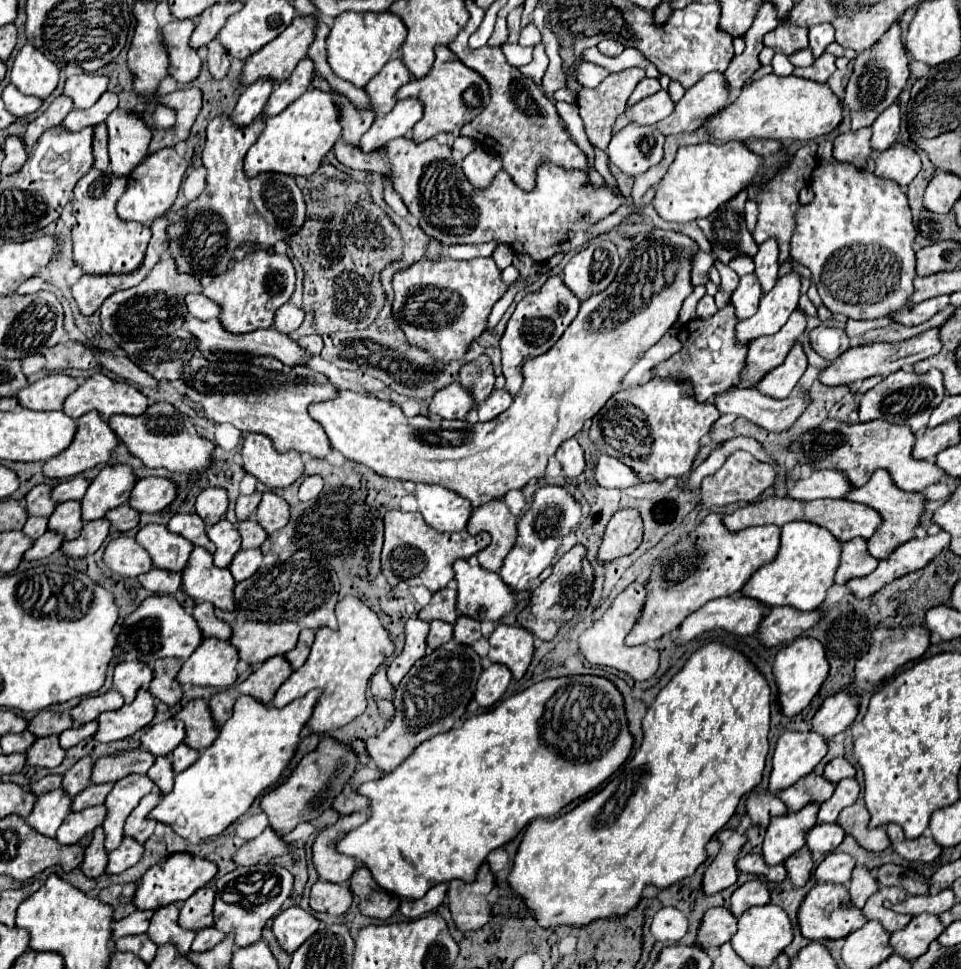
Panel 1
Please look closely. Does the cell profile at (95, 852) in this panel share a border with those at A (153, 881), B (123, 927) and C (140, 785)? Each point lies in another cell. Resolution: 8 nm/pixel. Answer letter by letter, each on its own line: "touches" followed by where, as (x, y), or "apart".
A: apart
B: apart
C: touches (104, 838)

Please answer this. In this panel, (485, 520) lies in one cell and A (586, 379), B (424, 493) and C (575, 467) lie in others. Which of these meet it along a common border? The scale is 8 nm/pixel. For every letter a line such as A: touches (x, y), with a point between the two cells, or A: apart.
A: touches (486, 502)
B: touches (468, 518)
C: apart

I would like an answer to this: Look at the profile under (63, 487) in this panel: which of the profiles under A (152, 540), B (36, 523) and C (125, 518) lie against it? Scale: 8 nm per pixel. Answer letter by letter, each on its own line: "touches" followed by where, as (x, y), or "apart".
A: apart
B: apart
C: apart

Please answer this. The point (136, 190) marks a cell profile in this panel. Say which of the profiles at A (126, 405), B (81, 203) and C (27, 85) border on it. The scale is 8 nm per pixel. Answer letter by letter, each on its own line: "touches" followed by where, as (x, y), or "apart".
A: apart
B: touches (118, 201)
C: apart

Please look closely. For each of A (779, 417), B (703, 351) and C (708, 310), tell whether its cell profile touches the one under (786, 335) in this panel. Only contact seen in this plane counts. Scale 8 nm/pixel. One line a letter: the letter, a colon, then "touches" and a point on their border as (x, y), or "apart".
A: touches (745, 387)
B: touches (746, 364)
C: apart

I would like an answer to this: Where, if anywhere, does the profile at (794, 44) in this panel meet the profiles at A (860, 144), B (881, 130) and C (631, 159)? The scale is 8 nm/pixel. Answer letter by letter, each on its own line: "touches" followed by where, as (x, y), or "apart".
A: apart
B: apart
C: apart

